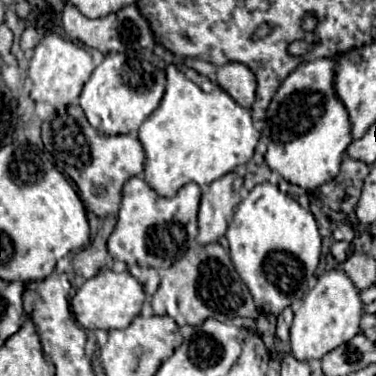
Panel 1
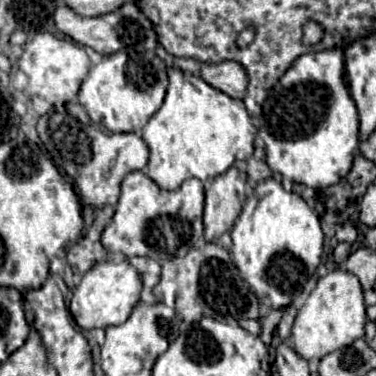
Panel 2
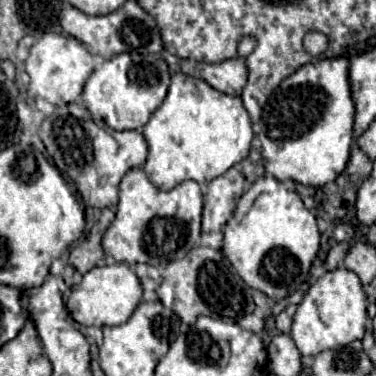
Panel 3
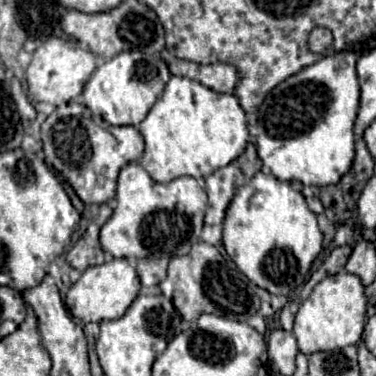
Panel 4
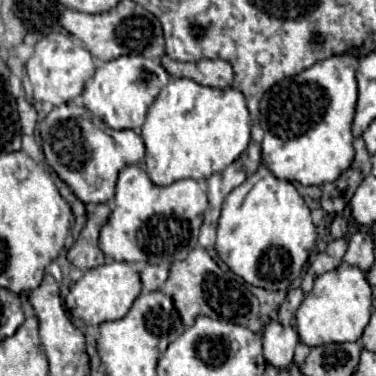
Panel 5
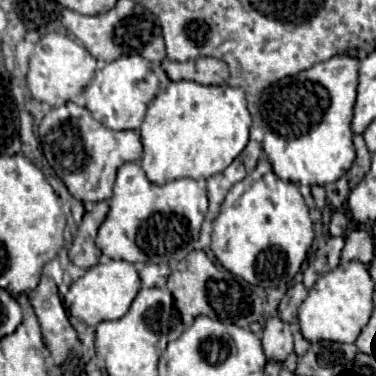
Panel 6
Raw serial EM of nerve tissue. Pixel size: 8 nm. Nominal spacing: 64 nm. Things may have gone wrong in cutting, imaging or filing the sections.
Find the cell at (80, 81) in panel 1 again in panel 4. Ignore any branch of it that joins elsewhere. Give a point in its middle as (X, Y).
(58, 75)

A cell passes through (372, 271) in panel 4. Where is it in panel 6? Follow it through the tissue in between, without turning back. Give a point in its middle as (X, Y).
(360, 246)

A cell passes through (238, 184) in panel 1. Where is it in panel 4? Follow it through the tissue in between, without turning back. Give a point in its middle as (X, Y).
(219, 190)

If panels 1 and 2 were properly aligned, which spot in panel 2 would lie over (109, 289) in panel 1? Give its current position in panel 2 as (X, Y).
(106, 284)

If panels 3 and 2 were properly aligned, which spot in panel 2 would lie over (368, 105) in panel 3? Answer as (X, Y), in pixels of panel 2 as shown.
(373, 103)

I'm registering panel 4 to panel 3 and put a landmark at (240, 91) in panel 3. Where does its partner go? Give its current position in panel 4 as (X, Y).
(238, 93)

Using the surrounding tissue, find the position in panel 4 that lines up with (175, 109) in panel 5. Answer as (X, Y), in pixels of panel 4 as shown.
(173, 107)

